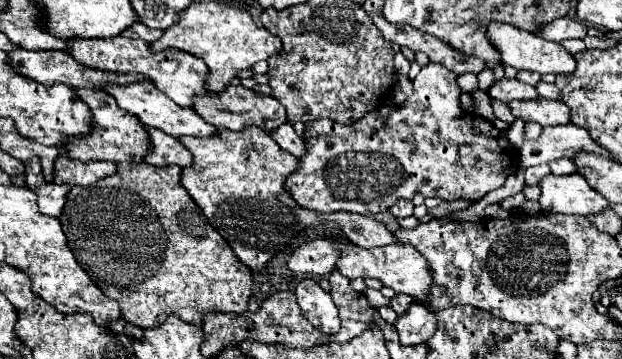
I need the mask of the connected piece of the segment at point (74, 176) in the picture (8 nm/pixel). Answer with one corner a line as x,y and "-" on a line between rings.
59,154
55,160
55,182
73,184
73,186
91,186
93,182
113,176
117,164
113,162
81,162
65,154

